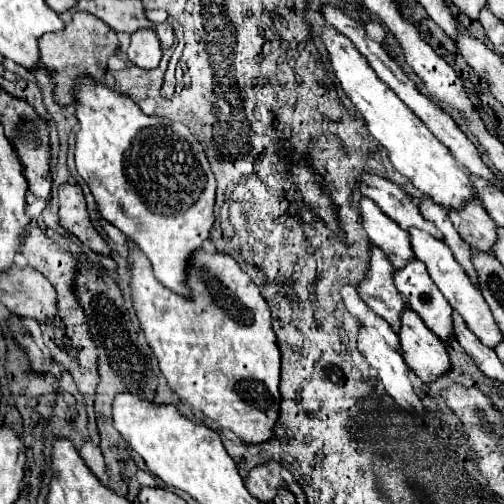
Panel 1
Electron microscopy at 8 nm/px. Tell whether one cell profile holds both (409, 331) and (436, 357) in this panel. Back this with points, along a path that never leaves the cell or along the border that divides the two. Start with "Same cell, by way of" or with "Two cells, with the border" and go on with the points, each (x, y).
Same cell, by way of (418, 356)

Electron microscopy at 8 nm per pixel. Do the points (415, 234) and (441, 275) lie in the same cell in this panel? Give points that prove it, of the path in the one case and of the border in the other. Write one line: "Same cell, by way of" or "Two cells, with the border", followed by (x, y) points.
Same cell, by way of (438, 274)

